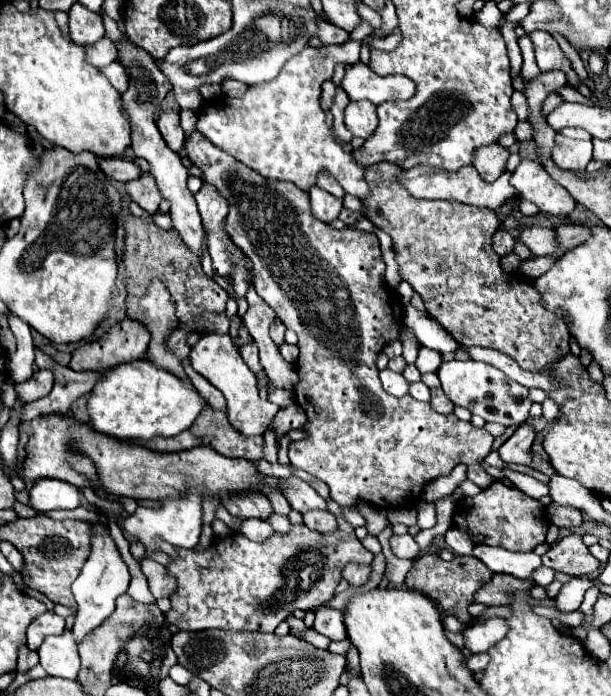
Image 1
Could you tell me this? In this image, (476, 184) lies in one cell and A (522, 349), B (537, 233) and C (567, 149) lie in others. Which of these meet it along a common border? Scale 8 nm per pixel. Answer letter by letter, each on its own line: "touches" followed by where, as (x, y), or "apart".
A: touches (438, 200)
B: apart
C: apart

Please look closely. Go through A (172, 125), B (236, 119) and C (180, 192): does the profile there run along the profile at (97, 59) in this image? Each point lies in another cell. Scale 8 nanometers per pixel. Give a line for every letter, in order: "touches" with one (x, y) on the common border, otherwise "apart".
A: apart
B: apart
C: touches (116, 51)

